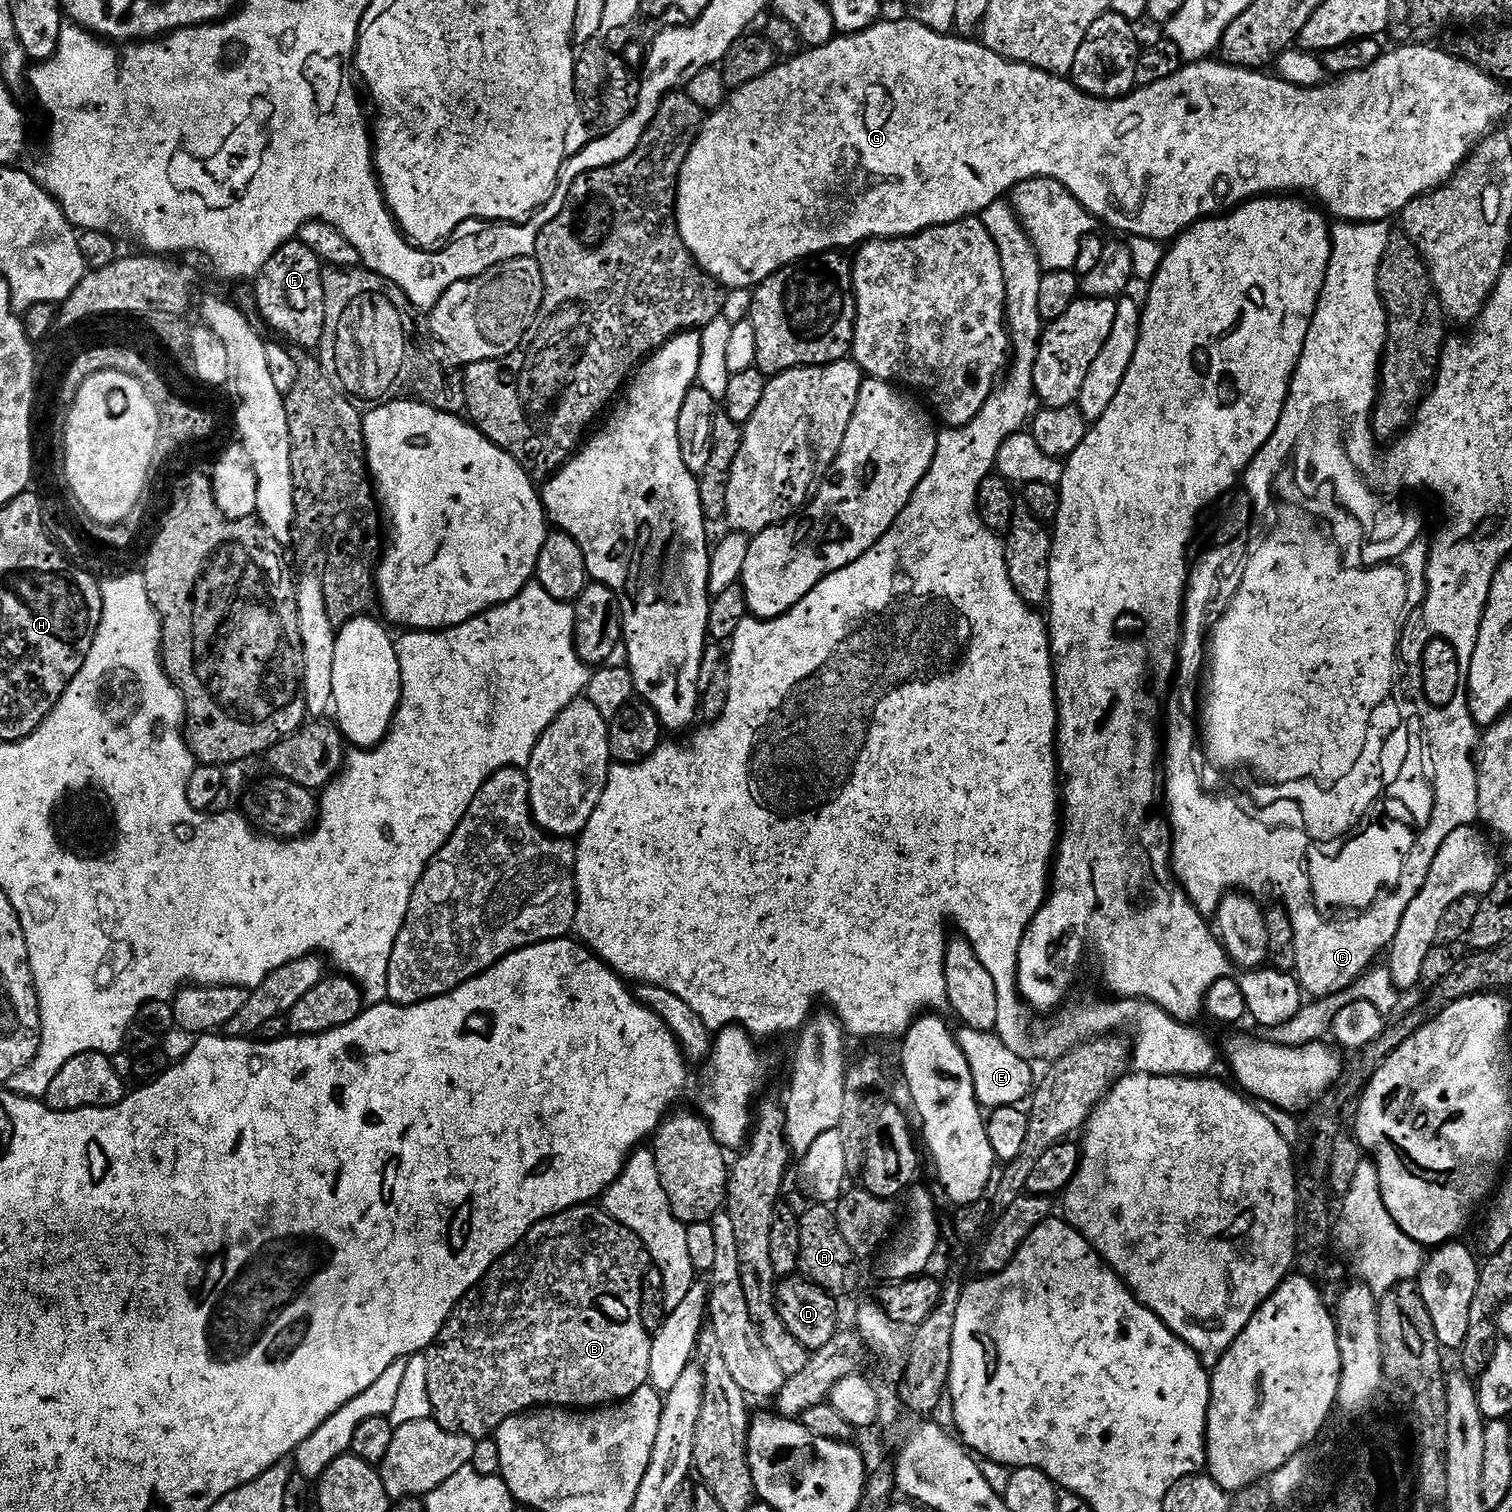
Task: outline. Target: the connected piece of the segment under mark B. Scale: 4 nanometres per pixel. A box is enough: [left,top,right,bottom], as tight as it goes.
[427,1203,652,1438]

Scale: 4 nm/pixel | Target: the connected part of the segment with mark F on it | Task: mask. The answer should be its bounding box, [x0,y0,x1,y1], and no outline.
[254,239,324,350]

